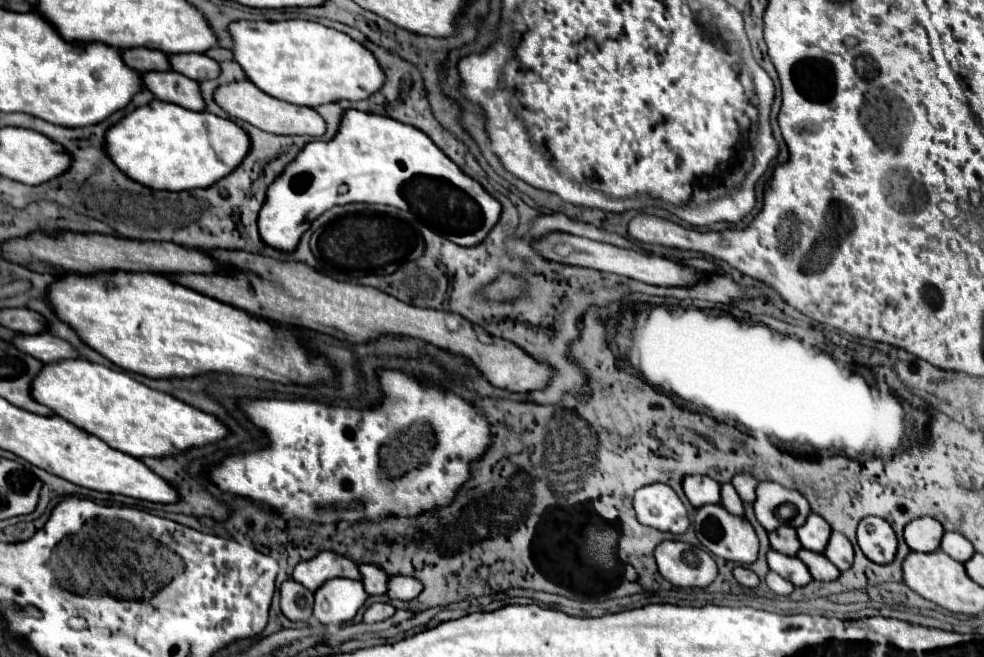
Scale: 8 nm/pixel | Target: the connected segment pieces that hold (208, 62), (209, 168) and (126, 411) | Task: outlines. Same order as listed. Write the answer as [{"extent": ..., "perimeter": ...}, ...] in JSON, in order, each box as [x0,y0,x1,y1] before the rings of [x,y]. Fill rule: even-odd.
[{"extent":[170,54,220,80],"perimeter":[[[170,54],[170,66],[174,72],[188,76],[190,80],[214,80],[220,74],[220,66],[216,60],[204,54]]]},{"extent":[104,100,250,190],"perimeter":[[[152,100],[110,126],[104,144],[120,172],[154,190],[206,188],[230,174],[250,150],[250,138],[232,120],[210,112],[190,112],[162,100]]]},{"extent":[30,358,228,458],"perimeter":[[[70,358],[44,364],[30,384],[30,396],[52,408],[54,414],[68,420],[76,428],[104,440],[110,448],[134,458],[162,458],[182,450],[224,438],[228,430],[206,412],[200,412],[170,394],[152,390],[136,382],[130,374],[88,360]]]}]

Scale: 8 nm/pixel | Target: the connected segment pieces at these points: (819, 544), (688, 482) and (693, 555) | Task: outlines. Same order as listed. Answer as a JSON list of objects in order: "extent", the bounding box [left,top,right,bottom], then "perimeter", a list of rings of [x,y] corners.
[{"extent":[798,512,832,552],"perimeter":[[[812,512],[806,520],[806,524],[798,528],[798,538],[806,550],[824,552],[828,538],[830,538],[830,532],[832,532],[830,524],[822,516]]]},{"extent":[682,474,720,508],"perimeter":[[[690,474],[682,480],[682,488],[694,508],[700,508],[702,504],[718,504],[720,502],[720,484],[708,476]]]},{"extent":[656,540,718,588],"perimeter":[[[680,540],[660,542],[656,562],[660,574],[680,588],[706,588],[718,576],[718,566],[708,552]]]}]

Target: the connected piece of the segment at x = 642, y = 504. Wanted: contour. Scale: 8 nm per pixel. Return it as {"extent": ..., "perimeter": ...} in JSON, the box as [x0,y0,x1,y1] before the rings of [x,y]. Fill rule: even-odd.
{"extent":[634,482,690,534],"perimeter":[[[660,482],[636,490],[634,510],[640,524],[652,526],[662,532],[684,534],[690,526],[690,518],[682,500],[674,494],[670,486]]]}

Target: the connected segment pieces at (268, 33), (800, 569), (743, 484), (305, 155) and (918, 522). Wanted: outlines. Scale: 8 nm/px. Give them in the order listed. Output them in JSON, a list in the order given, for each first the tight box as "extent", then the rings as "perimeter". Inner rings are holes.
[{"extent":[228,20,384,106],"perimeter":[[[238,20],[228,26],[230,38],[234,42],[232,56],[242,66],[246,78],[256,84],[262,92],[286,100],[290,104],[298,106],[314,106],[314,104],[326,104],[326,102],[338,102],[338,100],[364,100],[366,96],[372,96],[382,88],[384,72],[378,68],[378,62],[374,60],[374,54],[362,48],[358,42],[350,40],[346,34],[326,28],[318,22],[308,20],[286,20],[286,22],[248,22]]]},{"extent":[768,550,812,586],"perimeter":[[[770,550],[768,552],[768,566],[770,566],[770,570],[778,572],[782,578],[790,580],[794,586],[806,586],[808,582],[812,582],[808,568],[796,556],[782,556],[780,552]]]},{"extent":[732,474,758,502],"perimeter":[[[736,474],[732,478],[732,484],[736,488],[736,492],[740,494],[740,498],[744,502],[754,502],[756,500],[756,486],[758,486],[758,480],[750,474]]]},{"extent":[258,110,500,250],"perimeter":[[[346,110],[340,124],[342,126],[330,142],[308,142],[302,152],[298,152],[296,160],[290,162],[282,176],[278,176],[278,180],[274,180],[266,190],[266,200],[258,218],[260,236],[266,244],[278,250],[294,250],[314,218],[336,204],[350,202],[388,204],[400,210],[418,212],[430,230],[458,246],[480,244],[490,228],[498,222],[500,204],[476,180],[466,176],[424,132],[388,116],[360,110]]]},{"extent":[904,518,944,552],"perimeter":[[[916,518],[904,530],[904,540],[914,552],[934,552],[940,546],[944,528],[934,518]]]}]

